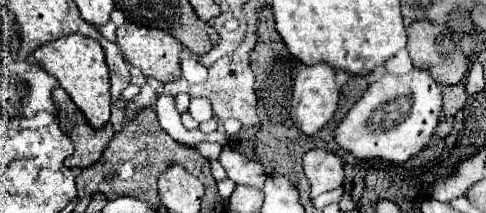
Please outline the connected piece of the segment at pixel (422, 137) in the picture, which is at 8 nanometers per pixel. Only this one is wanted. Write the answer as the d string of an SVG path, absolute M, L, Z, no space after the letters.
M411 69L405 75L385 73L367 87L363 97L337 125L335 141L355 159L383 159L403 165L431 143L441 117L441 105L441 87L427 71Z

